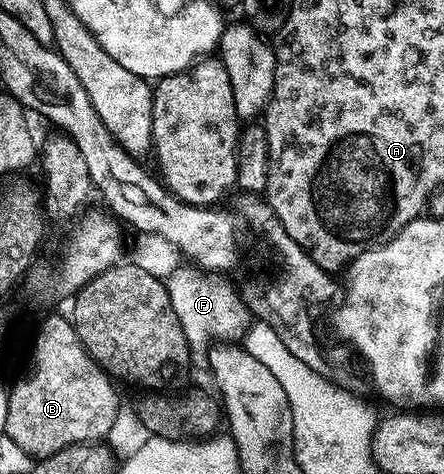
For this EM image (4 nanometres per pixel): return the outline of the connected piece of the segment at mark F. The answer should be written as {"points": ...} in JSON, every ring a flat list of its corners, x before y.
{"points":[[184,264,175,269,165,283,172,310,179,317,180,327,187,336,190,365,206,373,209,370,209,352,221,341,235,344,242,341,252,326,255,317,240,297,238,289,220,275,207,275,198,266]]}

